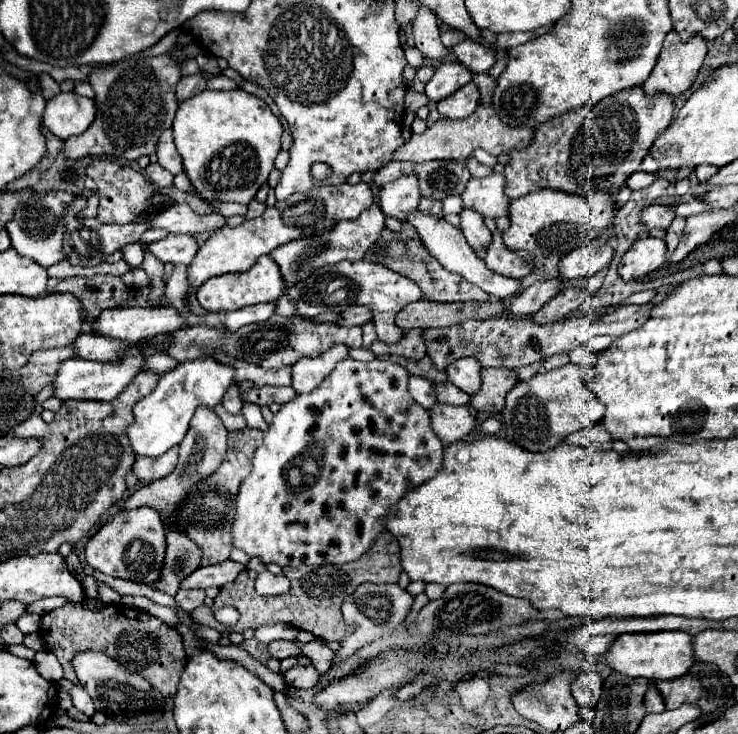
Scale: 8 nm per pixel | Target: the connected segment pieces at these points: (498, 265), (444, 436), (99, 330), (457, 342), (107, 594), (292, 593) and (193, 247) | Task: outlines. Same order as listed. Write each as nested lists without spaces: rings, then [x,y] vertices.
[[[500,231],[492,233],[492,243],[488,247],[488,253],[486,253],[484,261],[486,261],[488,269],[492,269],[494,273],[500,273],[500,275],[506,275],[506,277],[522,279],[524,275],[532,273],[532,265],[530,263],[526,263],[514,251],[504,247]]]
[[[436,403],[432,409],[428,409],[428,413],[432,419],[432,429],[438,435],[438,439],[444,441],[444,445],[460,441],[474,427],[474,417],[468,405],[452,407]]]
[[[114,307],[102,311],[92,321],[92,333],[108,339],[138,343],[142,339],[178,331],[184,319],[172,307],[146,309],[146,307]]]
[[[652,303],[646,305],[620,305],[608,315],[600,319],[564,319],[552,325],[538,325],[530,319],[512,319],[512,317],[500,317],[500,319],[488,319],[488,321],[468,321],[456,327],[446,329],[426,329],[426,353],[436,363],[438,369],[446,369],[448,363],[460,359],[460,357],[476,357],[480,365],[486,367],[502,367],[502,369],[518,369],[524,365],[530,365],[534,361],[540,361],[544,357],[552,357],[554,353],[570,351],[578,345],[586,345],[588,339],[594,335],[610,335],[620,337],[624,333],[634,331],[636,327],[644,325],[650,317]]]
[[[96,581],[96,587],[98,587],[98,595],[96,595],[96,601],[104,603],[104,605],[112,605],[112,603],[120,603],[120,595],[112,589],[112,587],[106,587],[102,585],[100,581]]]
[[[386,531],[386,535],[380,535],[376,539],[372,551],[364,553],[358,561],[352,561],[348,565],[324,565],[324,567],[288,567],[282,569],[282,573],[290,581],[290,591],[286,595],[276,595],[276,597],[260,597],[254,591],[254,579],[256,573],[252,569],[244,569],[236,581],[226,583],[218,597],[214,599],[212,607],[200,605],[190,613],[194,621],[198,621],[204,627],[212,627],[220,633],[224,633],[224,627],[214,619],[214,611],[220,607],[234,607],[240,611],[240,623],[236,625],[236,633],[242,633],[246,629],[258,629],[264,625],[276,625],[276,623],[286,623],[296,629],[304,629],[312,633],[314,637],[322,641],[340,641],[348,627],[342,619],[340,605],[342,601],[362,583],[396,583],[400,573],[402,573],[402,563],[400,563],[400,545],[398,539]]]
[[[168,235],[160,241],[152,241],[144,245],[148,253],[152,253],[162,263],[192,263],[198,253],[198,243],[192,235]]]

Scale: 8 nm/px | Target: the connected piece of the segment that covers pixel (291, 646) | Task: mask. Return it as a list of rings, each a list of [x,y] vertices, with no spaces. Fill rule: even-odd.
[[[274,641],[268,645],[268,651],[272,657],[276,659],[286,659],[286,657],[306,657],[306,653],[302,651],[302,647],[294,641]]]

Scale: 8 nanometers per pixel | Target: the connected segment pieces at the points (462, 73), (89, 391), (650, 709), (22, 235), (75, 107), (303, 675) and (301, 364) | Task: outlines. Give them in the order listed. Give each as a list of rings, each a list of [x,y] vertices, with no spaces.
[[[444,61],[436,67],[434,77],[426,83],[424,93],[432,103],[438,103],[448,95],[452,95],[454,91],[458,91],[460,87],[464,87],[470,79],[472,79],[472,73],[464,69],[464,65],[456,61]]]
[[[140,347],[128,349],[118,361],[106,361],[106,363],[92,363],[84,359],[68,359],[60,365],[56,381],[54,381],[54,395],[62,401],[66,399],[94,399],[94,401],[112,401],[124,387],[132,383],[132,379],[142,371],[142,365],[146,363],[146,353]]]
[[[650,687],[650,689],[646,691],[646,697],[644,697],[644,707],[646,707],[646,713],[662,713],[662,711],[666,711],[664,701],[662,701],[660,693],[658,693],[654,687]]]
[[[50,191],[50,193],[36,193],[36,201],[30,203],[30,205],[24,205],[20,211],[16,211],[14,219],[8,221],[8,233],[10,233],[10,239],[12,239],[12,247],[40,263],[42,267],[50,267],[58,261],[64,259],[64,253],[62,253],[62,233],[64,233],[64,223],[62,223],[62,213],[64,213],[64,205],[70,203],[74,199],[74,195],[70,193],[62,193],[62,191]]]
[[[74,91],[52,97],[44,111],[44,125],[60,139],[84,133],[94,121],[94,99],[82,97]]]
[[[298,665],[286,671],[284,679],[294,689],[314,689],[318,685],[320,673],[312,665]]]
[[[336,345],[318,357],[302,357],[292,365],[292,387],[298,393],[314,391],[342,359],[348,359],[346,345]]]

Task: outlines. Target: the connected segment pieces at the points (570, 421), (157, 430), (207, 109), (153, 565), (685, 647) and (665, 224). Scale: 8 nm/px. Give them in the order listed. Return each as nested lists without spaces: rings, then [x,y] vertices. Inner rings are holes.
[[[568,363],[554,371],[536,373],[528,381],[516,383],[516,387],[512,387],[506,395],[506,405],[502,411],[508,439],[526,451],[550,451],[570,433],[598,423],[604,415],[604,405],[586,385],[586,379],[590,377],[590,367]]]
[[[200,357],[194,361],[178,363],[174,369],[164,373],[156,389],[136,403],[136,421],[128,427],[128,437],[134,453],[152,457],[154,453],[164,453],[170,447],[176,447],[184,439],[196,407],[218,407],[222,403],[224,393],[230,389],[232,379],[234,367],[222,365],[212,357]]]
[[[204,89],[200,95],[186,99],[180,103],[174,117],[174,143],[184,161],[184,171],[190,177],[194,189],[202,193],[204,199],[218,201],[234,201],[234,203],[250,203],[256,191],[268,181],[270,171],[274,169],[274,159],[280,153],[282,141],[282,123],[270,111],[270,107],[242,89],[234,91],[208,91]]]
[[[138,507],[132,511],[120,511],[112,519],[108,519],[98,529],[98,533],[90,537],[84,553],[88,565],[96,571],[128,581],[152,585],[160,577],[164,551],[166,551],[166,537],[158,511],[152,507]]]
[[[682,631],[622,633],[612,641],[604,659],[612,671],[628,677],[644,677],[650,681],[676,679],[692,667],[692,637]]]
[[[650,205],[648,209],[642,211],[642,223],[646,227],[660,227],[660,229],[668,229],[672,225],[676,217],[676,209],[672,205]]]

